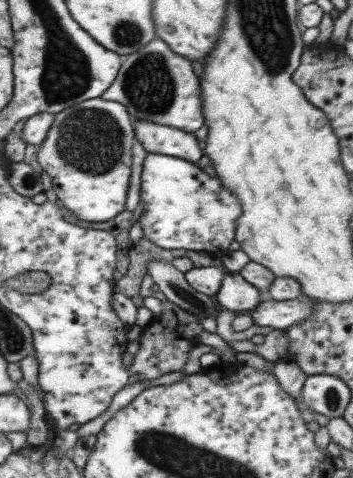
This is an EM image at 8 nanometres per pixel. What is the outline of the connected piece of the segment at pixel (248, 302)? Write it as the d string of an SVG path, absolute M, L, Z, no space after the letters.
M226 272L216 300L221 309L230 312L255 309L260 303L259 289L246 282L238 273Z

